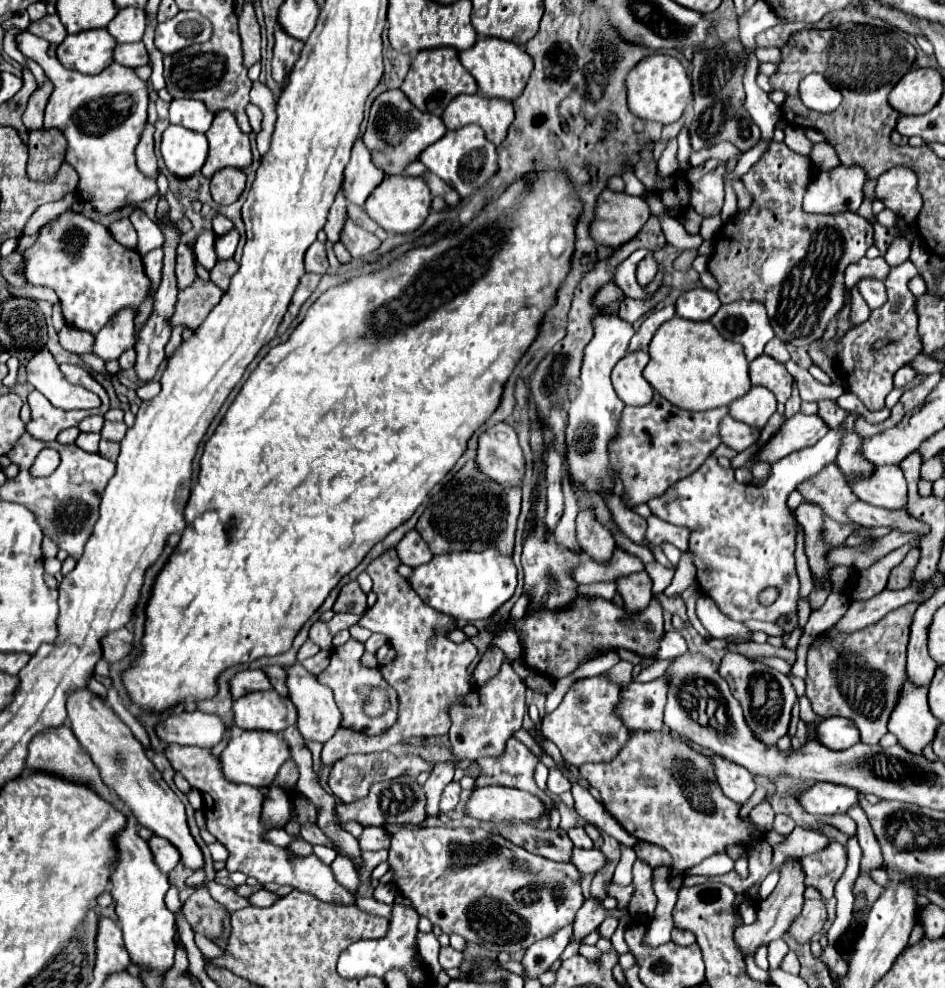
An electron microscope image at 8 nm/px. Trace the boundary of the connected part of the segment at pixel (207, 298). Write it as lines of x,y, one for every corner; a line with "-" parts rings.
196,279
192,287
178,293
176,313
172,317
172,325
186,325
190,329
200,327
202,321
208,317
208,313
218,305
222,297
222,291
210,281
204,283

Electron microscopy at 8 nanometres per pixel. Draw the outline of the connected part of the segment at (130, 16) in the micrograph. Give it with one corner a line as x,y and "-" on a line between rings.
136,7
118,9
116,17
108,23
106,29
116,39
116,43
142,41
142,35
144,35
144,11
136,9

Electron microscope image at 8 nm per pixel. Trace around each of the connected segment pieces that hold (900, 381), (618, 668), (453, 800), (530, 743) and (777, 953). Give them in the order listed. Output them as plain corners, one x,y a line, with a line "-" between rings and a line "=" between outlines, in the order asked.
908,363
902,366
893,377
895,387
902,387
917,375
917,371
=
620,661
618,665
614,665
610,671
606,671
606,675
612,675
612,679
616,679
616,683
620,683
622,687
630,683
632,679
632,663
630,661
=
452,781
452,783
444,789
442,799
440,799
440,811
442,811
442,813
448,813
448,811
452,811
452,809
458,805
458,801
460,801
460,791
462,791
462,787
460,787
460,783
456,783
456,781
=
520,729
514,733
514,737
519,741
522,741
522,743
524,743
538,757
538,759
540,759
540,746
535,742
530,732
=
784,939
772,941
772,943
768,945
768,963
770,963
770,967
772,967
772,969
778,969
780,963
782,963
782,959
786,957
786,953
788,953
788,945
786,945

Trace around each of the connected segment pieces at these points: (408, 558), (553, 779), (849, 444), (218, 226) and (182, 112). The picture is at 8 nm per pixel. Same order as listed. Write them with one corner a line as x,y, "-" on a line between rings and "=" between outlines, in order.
414,529
400,539
400,543
396,545
396,551
398,551
400,561
410,567
424,565
434,557
432,551
428,549
428,545
424,543
424,539
=
550,771
548,789
550,789
550,793
554,793
554,795
562,795
564,791
570,791
572,785
570,785
570,781
568,781
566,777
562,777
558,771
=
846,431
842,435
838,455
836,455
836,465
850,481
860,477
870,477
876,469
874,463
870,463
862,453
862,437
852,431
=
216,215
216,217
212,219
212,223
214,223
214,233
216,233
216,235
224,235
224,233
228,233
228,231
234,227
232,221
226,219
224,215
=
174,99
170,103
170,123
172,125
182,125
190,131
206,133
212,119
214,119
214,115
200,101

